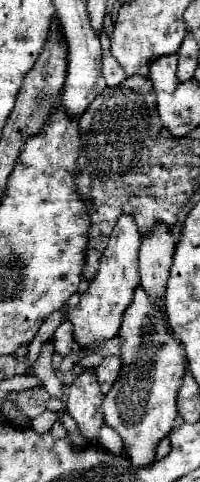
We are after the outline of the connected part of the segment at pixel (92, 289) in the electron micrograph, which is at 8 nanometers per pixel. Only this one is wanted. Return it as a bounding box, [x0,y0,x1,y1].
[67,215,141,347]

